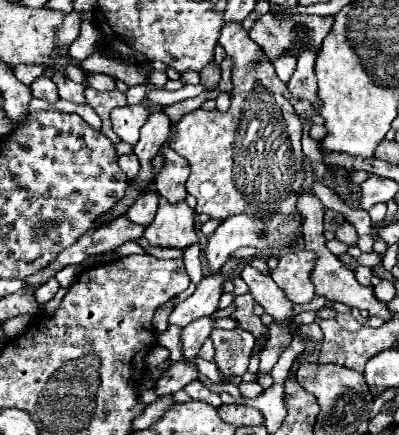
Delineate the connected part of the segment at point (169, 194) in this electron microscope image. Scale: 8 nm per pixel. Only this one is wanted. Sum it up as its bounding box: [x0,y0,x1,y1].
[156,147,190,203]

